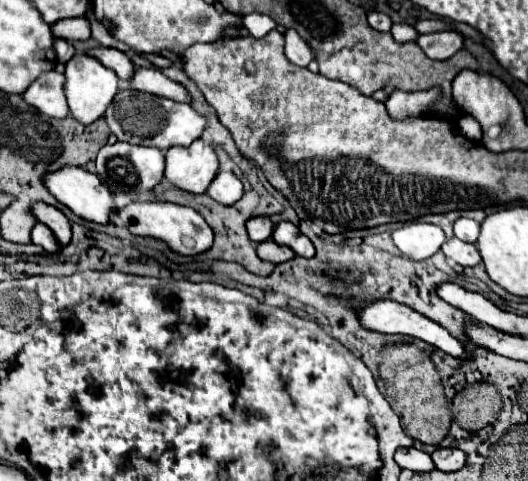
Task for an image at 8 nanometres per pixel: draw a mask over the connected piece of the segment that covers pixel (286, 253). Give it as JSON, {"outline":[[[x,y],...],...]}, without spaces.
{"outline":[[[274,240],[260,242],[260,244],[256,246],[256,254],[258,254],[262,260],[272,262],[272,264],[280,264],[280,262],[286,262],[286,260],[290,260],[290,258],[296,256],[290,248],[274,244]]]}

